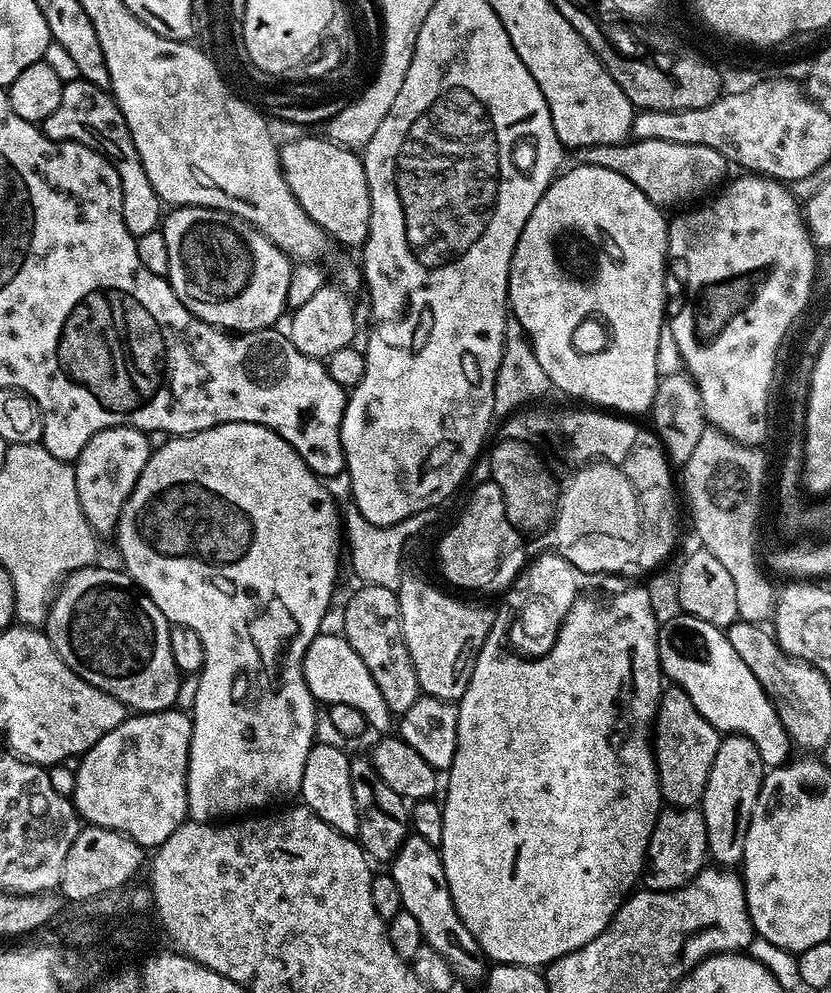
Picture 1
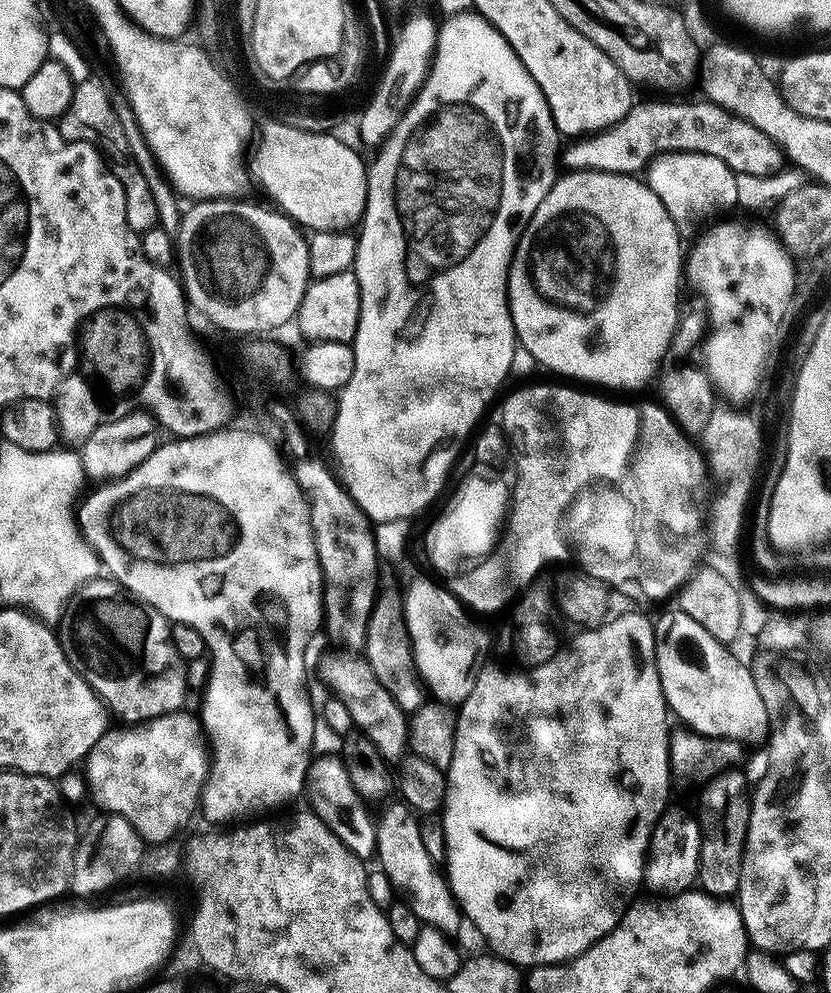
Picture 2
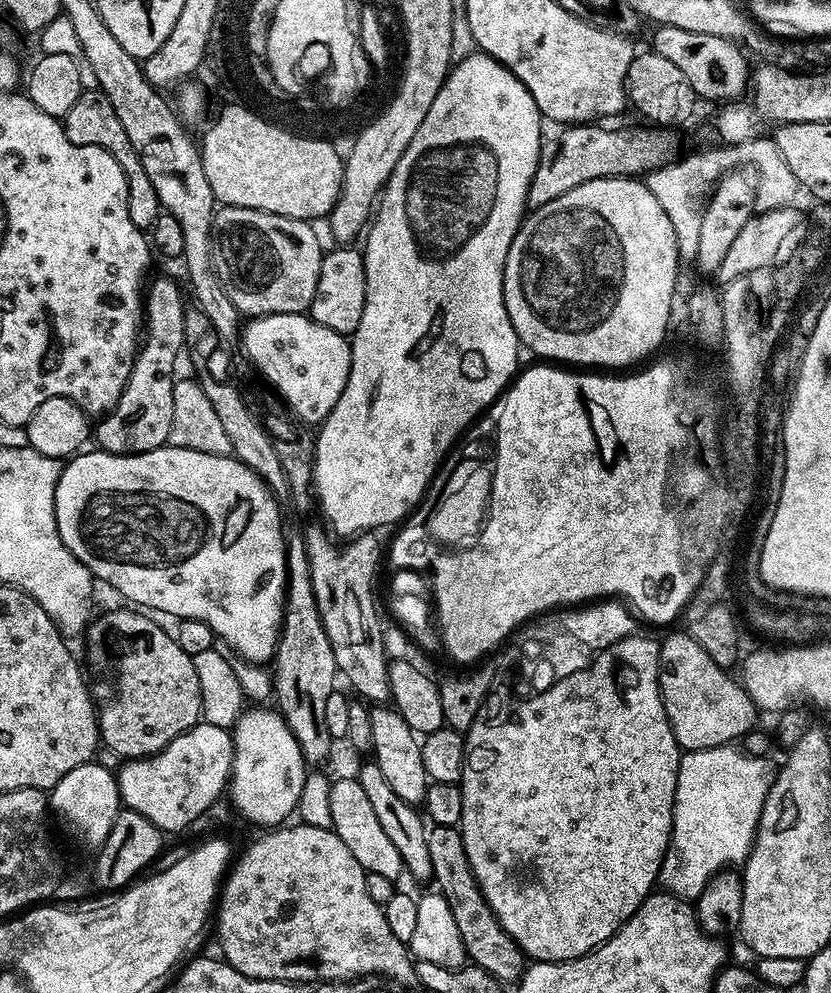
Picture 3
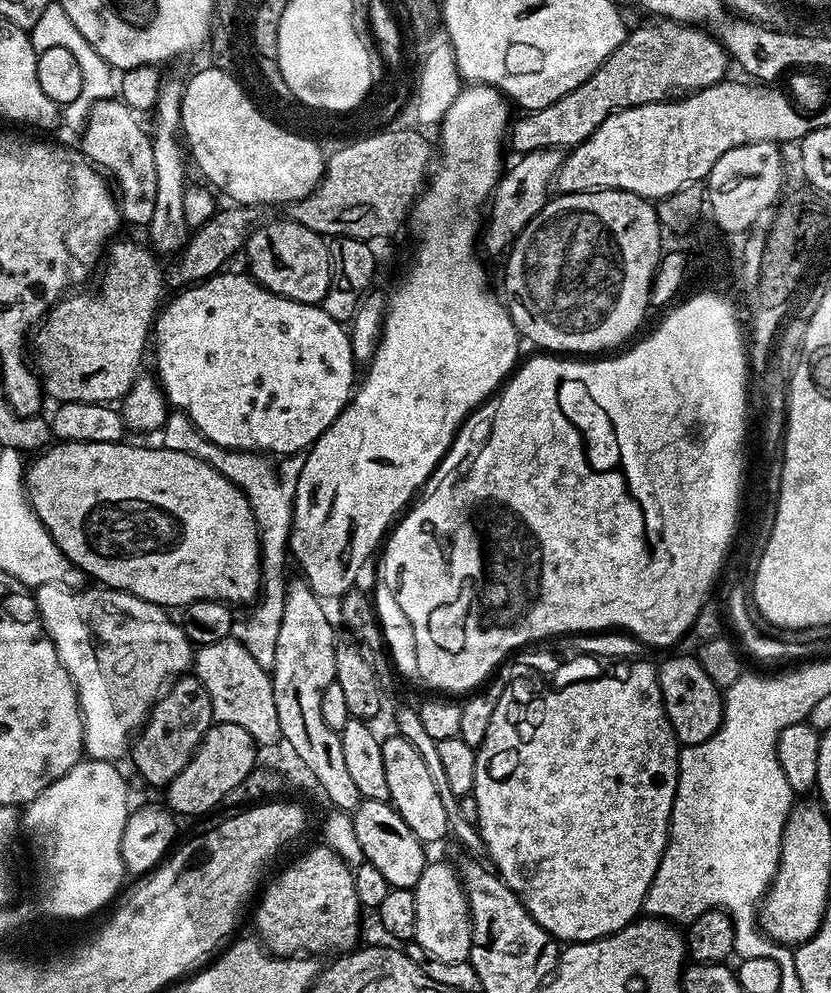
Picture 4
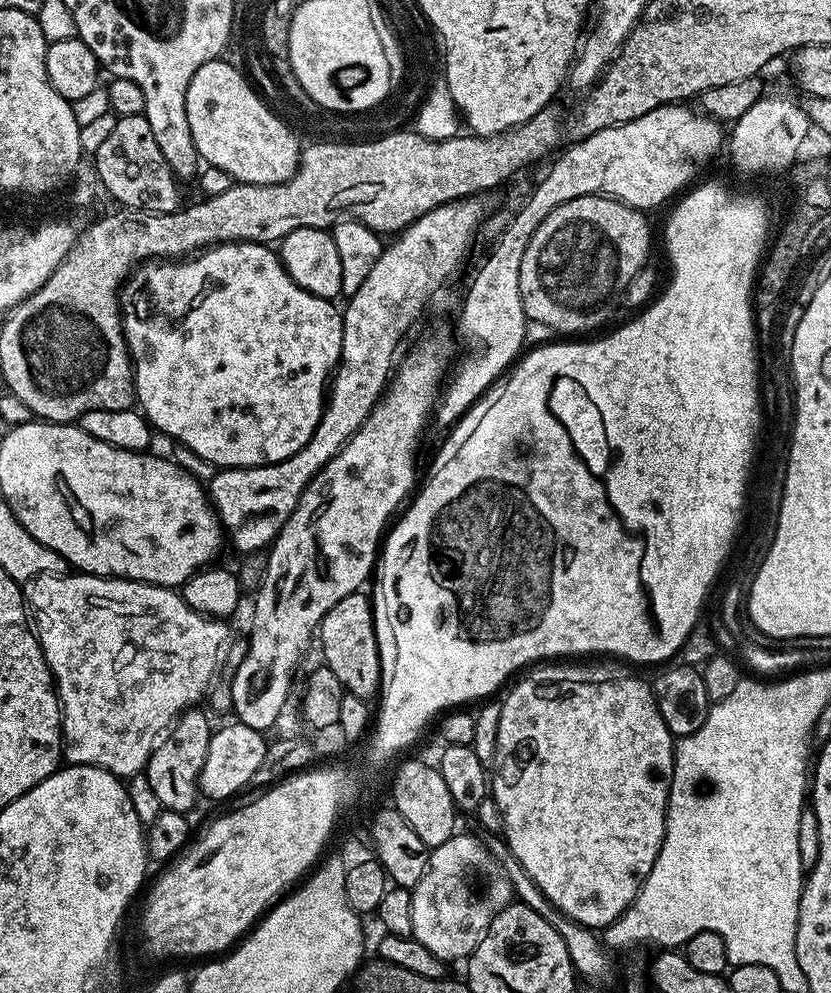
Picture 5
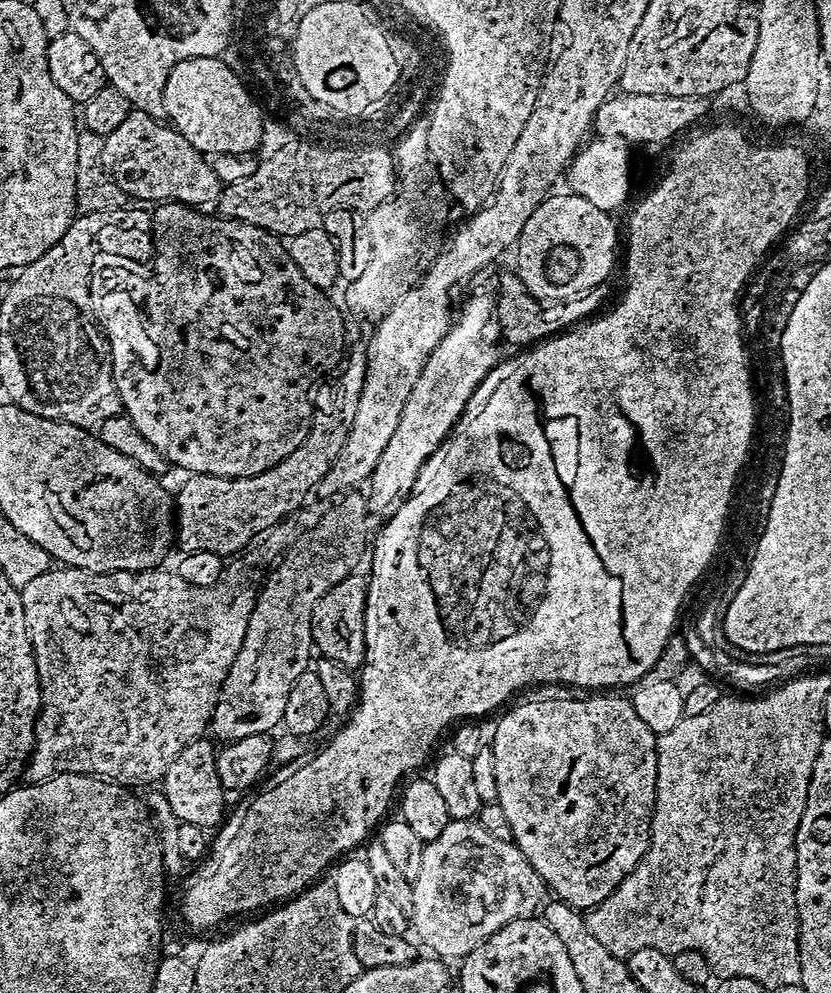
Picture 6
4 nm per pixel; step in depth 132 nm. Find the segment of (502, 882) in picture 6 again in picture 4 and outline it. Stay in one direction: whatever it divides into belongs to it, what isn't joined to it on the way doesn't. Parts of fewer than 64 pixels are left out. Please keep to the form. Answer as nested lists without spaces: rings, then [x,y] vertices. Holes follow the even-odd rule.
[[[425,863],[422,878],[418,878],[415,889],[418,902],[418,926],[415,943],[428,952],[429,957],[442,962],[468,960],[472,949],[472,919],[468,913],[468,899],[464,885],[455,867],[448,864]]]

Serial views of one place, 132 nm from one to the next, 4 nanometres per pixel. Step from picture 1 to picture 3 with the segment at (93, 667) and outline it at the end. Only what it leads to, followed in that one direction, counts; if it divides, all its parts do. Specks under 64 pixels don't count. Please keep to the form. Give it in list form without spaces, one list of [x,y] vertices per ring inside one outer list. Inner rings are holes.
[[[128,608],[97,615],[86,629],[88,652],[94,659],[104,660],[108,652],[116,656],[116,696],[120,704],[101,707],[98,723],[103,747],[124,756],[120,758],[125,761],[158,754],[178,734],[201,723],[200,708],[205,707],[193,656],[178,646],[171,631],[163,632],[151,615]]]

